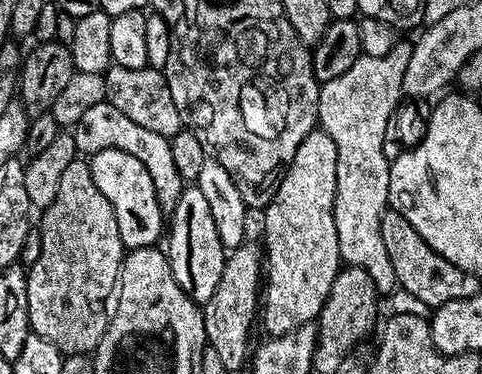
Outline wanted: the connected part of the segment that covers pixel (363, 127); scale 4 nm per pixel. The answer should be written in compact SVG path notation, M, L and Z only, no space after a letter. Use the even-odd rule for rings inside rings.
M398 43L386 55L361 56L338 79L323 82L318 103L319 128L338 147L338 183L334 195L334 227L338 227L338 251L344 265L362 267L374 283L377 294L397 288L394 267L382 244L382 215L389 208L390 158L384 153L386 123L404 93L404 76L412 45Z

